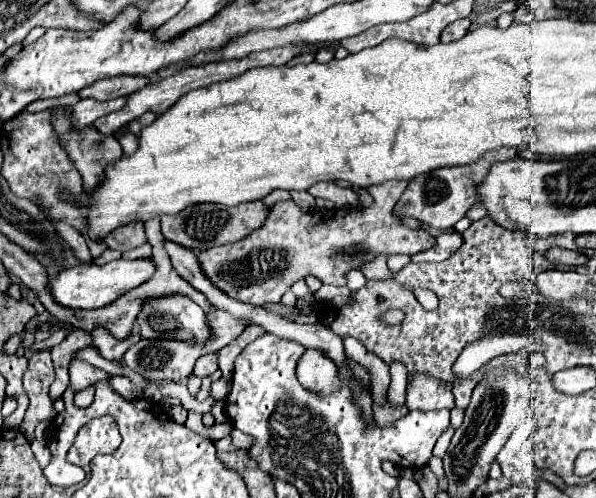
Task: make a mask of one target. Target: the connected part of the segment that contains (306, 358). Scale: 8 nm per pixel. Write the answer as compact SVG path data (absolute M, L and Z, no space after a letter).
M305 350L297 362L297 378L299 382L313 392L329 392L337 388L333 382L333 374L337 372L337 364L321 350Z

